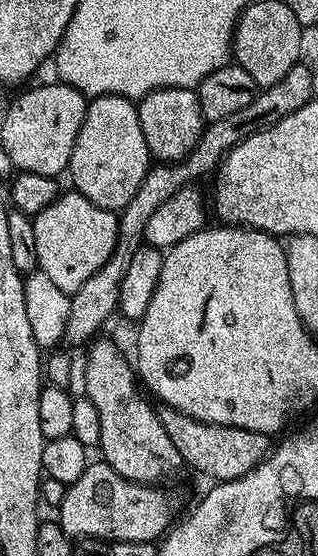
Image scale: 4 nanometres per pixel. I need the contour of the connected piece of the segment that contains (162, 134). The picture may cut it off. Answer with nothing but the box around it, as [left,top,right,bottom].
[136,87,206,163]

